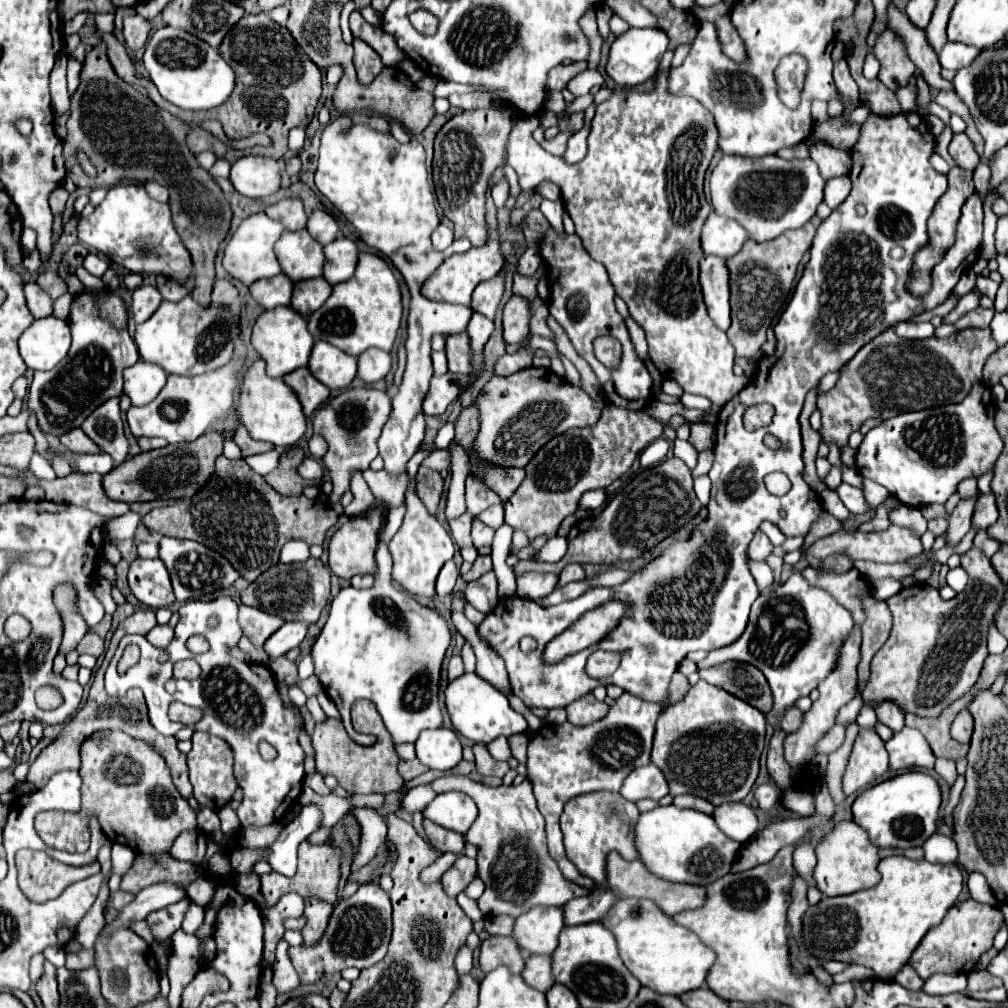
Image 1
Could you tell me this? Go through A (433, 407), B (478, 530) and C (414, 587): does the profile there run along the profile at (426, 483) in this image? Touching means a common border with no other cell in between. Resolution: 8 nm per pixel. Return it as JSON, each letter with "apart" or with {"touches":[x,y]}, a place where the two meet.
{"A":"apart","B":"apart","C":{"touches":[419,497]}}

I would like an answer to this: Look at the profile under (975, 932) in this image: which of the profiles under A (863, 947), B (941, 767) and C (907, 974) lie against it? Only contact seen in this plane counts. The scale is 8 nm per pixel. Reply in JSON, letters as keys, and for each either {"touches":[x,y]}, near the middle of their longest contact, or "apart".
{"A":{"touches":[927,932]},"B":"apart","C":{"touches":[915,971]}}

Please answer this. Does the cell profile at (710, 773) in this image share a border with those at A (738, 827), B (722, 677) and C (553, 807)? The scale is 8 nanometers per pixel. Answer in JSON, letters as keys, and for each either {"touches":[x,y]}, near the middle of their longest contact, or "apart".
{"A":{"touches":[728,802]},"B":{"touches":[733,694]},"C":{"touches":[653,736]}}

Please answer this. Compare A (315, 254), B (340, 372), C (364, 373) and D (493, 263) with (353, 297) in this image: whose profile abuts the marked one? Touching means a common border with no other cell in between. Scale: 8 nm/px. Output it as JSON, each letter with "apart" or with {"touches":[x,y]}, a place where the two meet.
{"A":"apart","B":{"touches":[337,347]},"C":{"touches":[376,347]},"D":"apart"}

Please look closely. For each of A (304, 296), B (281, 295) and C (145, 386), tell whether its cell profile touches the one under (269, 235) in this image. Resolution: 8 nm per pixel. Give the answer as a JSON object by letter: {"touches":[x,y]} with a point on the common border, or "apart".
{"A":"apart","B":{"touches":[264,278]},"C":"apart"}

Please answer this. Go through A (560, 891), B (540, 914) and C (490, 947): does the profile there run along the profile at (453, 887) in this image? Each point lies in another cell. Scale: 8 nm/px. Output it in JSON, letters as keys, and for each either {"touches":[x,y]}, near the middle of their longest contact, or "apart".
{"A":{"touches":[476,867]},"B":"apart","C":"apart"}

